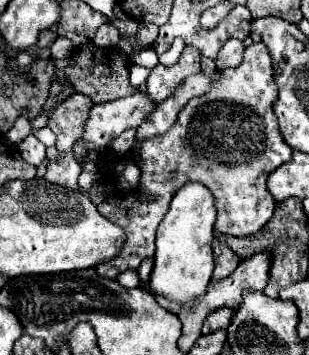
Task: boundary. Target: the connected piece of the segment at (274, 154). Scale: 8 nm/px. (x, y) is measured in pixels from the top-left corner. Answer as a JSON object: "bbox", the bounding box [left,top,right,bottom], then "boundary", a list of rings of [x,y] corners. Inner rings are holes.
{"bbox":[96,42,292,280],"boundary":[[[258,42],[244,50],[238,68],[216,72],[212,88],[204,96],[192,98],[166,134],[142,142],[138,148],[142,178],[136,192],[150,192],[156,200],[146,204],[132,198],[130,192],[98,204],[98,210],[126,232],[126,244],[112,262],[100,264],[96,272],[116,280],[120,272],[138,270],[140,262],[154,254],[156,228],[168,212],[172,194],[184,182],[202,182],[212,190],[218,208],[216,228],[222,234],[252,236],[260,232],[278,204],[268,192],[266,180],[278,166],[292,160],[292,148],[284,142],[272,110],[276,98],[272,60],[268,48]]]}

